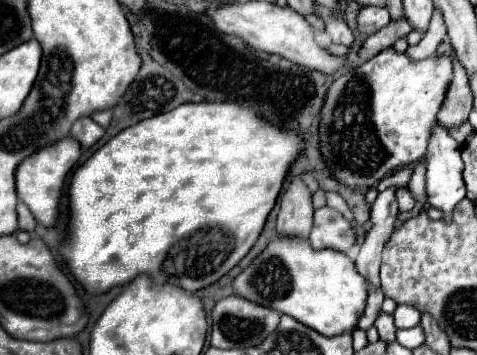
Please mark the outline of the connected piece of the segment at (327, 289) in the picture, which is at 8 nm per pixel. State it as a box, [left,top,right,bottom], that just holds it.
[233,236,367,336]

